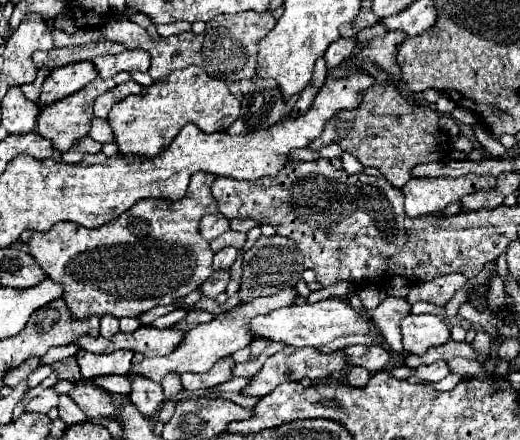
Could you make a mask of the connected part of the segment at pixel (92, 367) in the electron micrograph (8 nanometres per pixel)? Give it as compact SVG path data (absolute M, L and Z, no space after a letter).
M80 350L76 354L76 360L80 366L82 378L94 380L106 374L128 374L130 368L142 362L144 358L138 352L130 352L130 350L116 350L110 354L94 354L88 350Z

